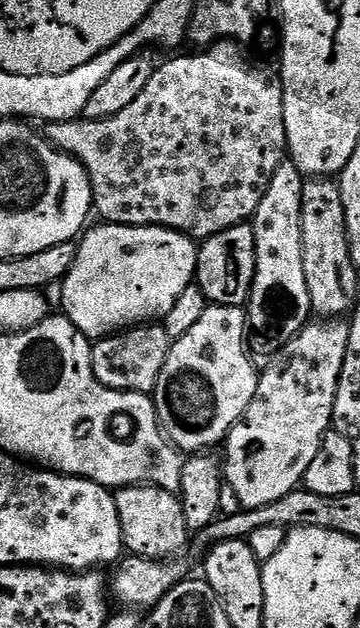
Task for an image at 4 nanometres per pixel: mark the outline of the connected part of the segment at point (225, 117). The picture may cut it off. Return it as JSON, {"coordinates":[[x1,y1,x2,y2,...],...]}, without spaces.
{"coordinates":[[233,41,211,43,209,47,199,50,198,55,182,55,179,59,170,59,166,64,155,66,152,81,116,117,107,119,69,119,63,123,46,123,44,134,53,147,58,147,66,155,78,161,88,173,92,193,94,194,93,210,99,220,108,223,119,223,125,227,166,227,170,231,179,231,189,239,205,241,216,233,224,233,224,229,232,229,241,223,250,223,256,209,260,209,260,201,264,201,264,193,272,181,272,173,287,158,286,134,284,133,284,93,282,81,277,70,269,71,266,67,257,67,252,60,246,59,247,52]]}

